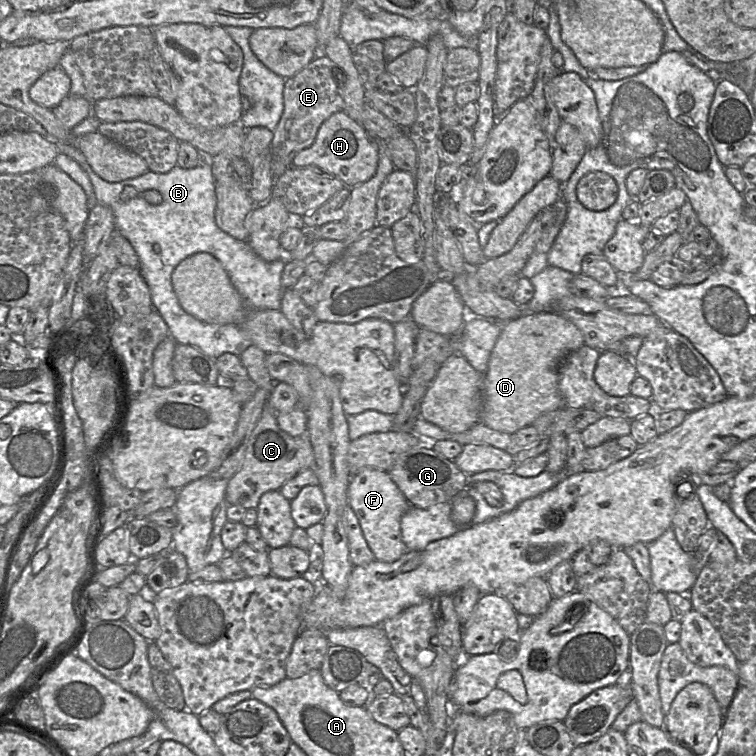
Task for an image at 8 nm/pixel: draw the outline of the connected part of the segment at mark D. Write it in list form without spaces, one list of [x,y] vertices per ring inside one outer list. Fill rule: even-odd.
[[[554,311],[529,313],[504,323],[483,376],[480,422],[513,434],[531,425],[540,414],[564,407],[558,388],[559,368],[568,354],[583,345],[577,326]]]

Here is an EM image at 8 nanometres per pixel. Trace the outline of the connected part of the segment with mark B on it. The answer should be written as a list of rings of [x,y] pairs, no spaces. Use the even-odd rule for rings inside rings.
[[[51,137],[51,141],[56,144],[60,153],[72,158],[87,173],[98,203],[111,208],[115,217],[115,228],[130,242],[139,258],[139,270],[149,288],[153,308],[167,324],[170,336],[175,342],[193,346],[212,359],[216,359],[224,353],[240,356],[251,346],[252,341],[248,334],[238,326],[234,324],[207,324],[185,312],[178,302],[171,283],[172,272],[182,260],[195,253],[206,252],[213,255],[222,264],[246,307],[254,310],[280,310],[281,308],[284,292],[281,285],[281,274],[285,266],[286,257],[283,256],[282,259],[267,262],[260,258],[246,241],[238,241],[219,229],[215,222],[216,181],[213,178],[210,162],[200,162],[192,169],[183,169],[175,166],[169,172],[161,174],[148,170],[139,177],[111,183],[105,181],[93,171],[80,150],[69,144],[61,143],[53,137]],[[126,187],[132,188],[135,196],[128,200],[123,200],[121,193]]]

